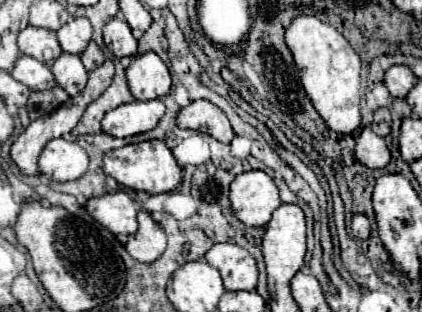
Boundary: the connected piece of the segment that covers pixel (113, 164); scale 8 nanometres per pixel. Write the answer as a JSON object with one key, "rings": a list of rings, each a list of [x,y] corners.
{"rings":[[[144,141],[108,151],[106,159],[102,161],[102,169],[106,171],[106,175],[116,179],[116,183],[146,193],[166,193],[182,181],[182,169],[178,167],[176,159],[172,157],[172,151],[166,147],[164,141]]]}

